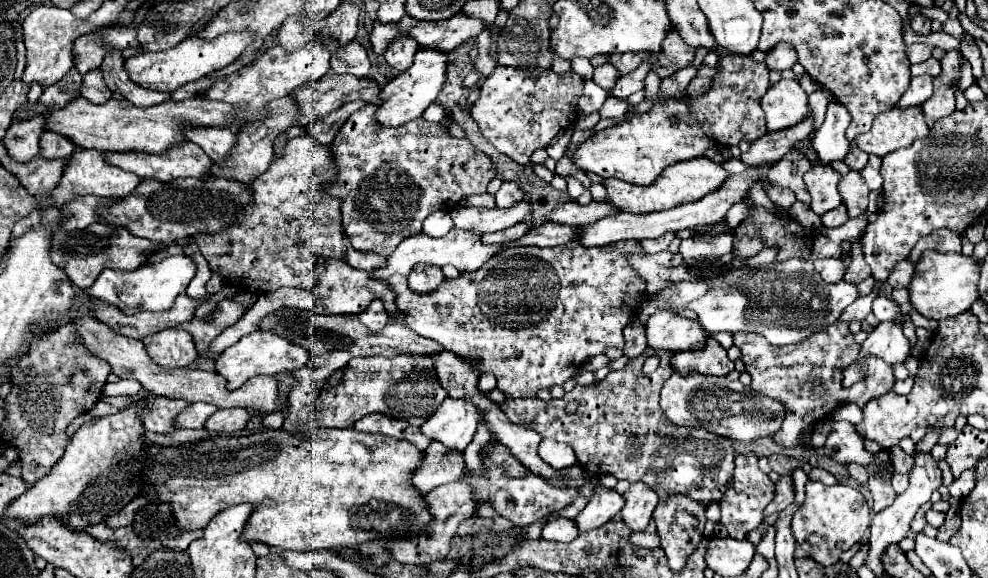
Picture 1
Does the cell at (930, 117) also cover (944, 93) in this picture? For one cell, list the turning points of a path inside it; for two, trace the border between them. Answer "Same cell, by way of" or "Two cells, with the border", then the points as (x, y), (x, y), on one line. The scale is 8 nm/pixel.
Same cell, by way of (938, 104)

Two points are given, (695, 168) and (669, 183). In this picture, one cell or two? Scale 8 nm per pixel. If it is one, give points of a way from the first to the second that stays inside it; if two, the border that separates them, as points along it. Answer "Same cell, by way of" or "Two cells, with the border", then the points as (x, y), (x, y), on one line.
Same cell, by way of (681, 172)

